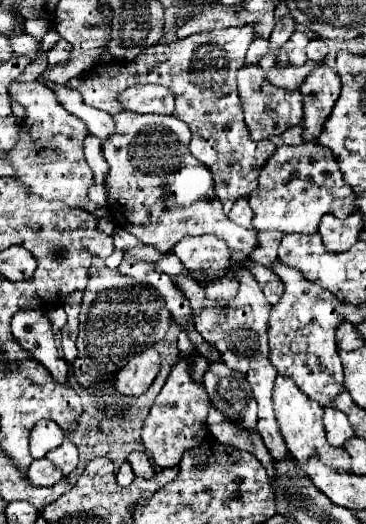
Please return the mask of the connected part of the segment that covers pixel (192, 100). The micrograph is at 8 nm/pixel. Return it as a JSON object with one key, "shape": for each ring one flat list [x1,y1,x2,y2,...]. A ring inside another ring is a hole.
{"shape":[[248,24,200,32,172,44,156,44,144,48,140,56,132,60,132,76,126,74,126,64,118,64,116,72,112,72,112,68,108,66,106,72,96,70,94,74,86,76,86,80,82,80,82,76,76,76,68,80,66,86,78,90,88,106,104,110,110,116,116,116,124,110,118,96,126,88,140,84,166,86,176,98,172,116,178,116,178,120,190,126,190,154,202,160,214,174,216,196,220,198,224,212,228,214,238,198,248,196,254,188,258,188,258,168,264,166,276,150,276,146,268,140,250,140,236,92,236,70,244,64,244,56,252,40,254,28,250,28]]}

